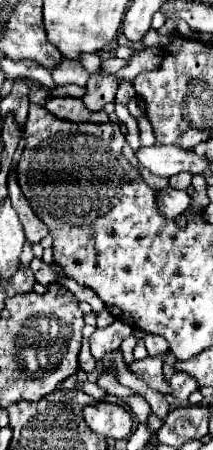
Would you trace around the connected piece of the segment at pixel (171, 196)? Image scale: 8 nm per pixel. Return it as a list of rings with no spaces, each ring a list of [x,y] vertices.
[[[169,187],[159,195],[159,211],[163,211],[167,217],[177,217],[189,205],[191,205],[191,197],[187,195],[187,191],[177,191]]]

